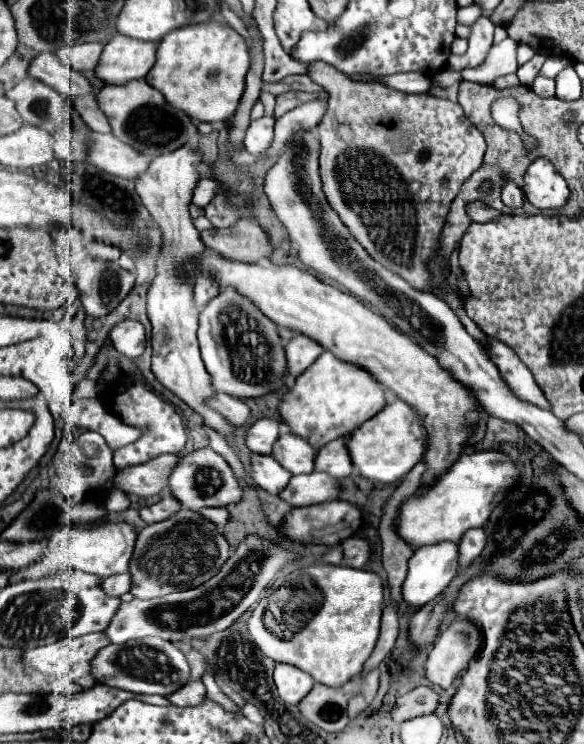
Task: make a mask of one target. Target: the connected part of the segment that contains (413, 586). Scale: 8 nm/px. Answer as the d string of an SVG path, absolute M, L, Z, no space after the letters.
M456 544L418 548L410 558L408 576L402 584L402 600L420 608L438 596L456 574Z

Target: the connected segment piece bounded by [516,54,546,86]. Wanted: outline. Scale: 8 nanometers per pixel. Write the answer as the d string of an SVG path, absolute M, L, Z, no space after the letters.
M536 54L532 60L528 60L524 66L520 66L518 72L516 72L518 78L520 78L520 84L524 84L524 86L532 86L532 82L534 82L534 78L538 76L538 72L540 72L544 60L546 60L544 54Z

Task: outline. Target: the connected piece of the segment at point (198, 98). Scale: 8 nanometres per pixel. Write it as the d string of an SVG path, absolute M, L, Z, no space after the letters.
M202 22L172 30L156 48L156 64L146 76L146 82L156 88L168 104L186 112L200 122L228 122L244 92L244 78L250 68L248 46L230 26Z

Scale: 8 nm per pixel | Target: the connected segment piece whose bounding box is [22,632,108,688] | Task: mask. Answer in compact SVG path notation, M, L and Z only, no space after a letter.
M98 632L80 638L64 638L50 646L26 650L22 654L22 660L36 672L54 676L68 674L82 688L90 688L94 686L94 680L90 676L90 660L104 646L108 646L108 638Z

